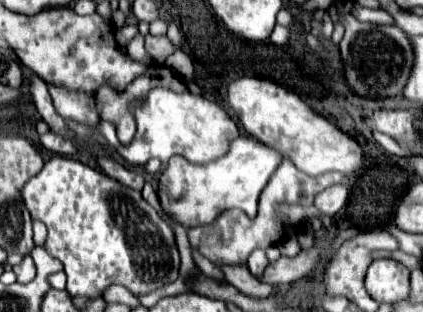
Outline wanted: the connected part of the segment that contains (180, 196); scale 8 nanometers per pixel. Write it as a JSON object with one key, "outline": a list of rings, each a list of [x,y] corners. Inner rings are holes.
{"outline":[[[240,136],[232,142],[230,152],[214,162],[208,164],[190,164],[182,156],[172,156],[170,164],[164,168],[158,180],[158,202],[164,214],[172,220],[182,224],[184,228],[192,228],[198,224],[210,224],[222,210],[240,208],[250,218],[256,216],[256,204],[260,192],[268,184],[270,176],[282,162],[282,156],[252,140],[248,136]]]}

